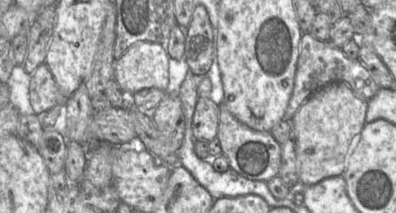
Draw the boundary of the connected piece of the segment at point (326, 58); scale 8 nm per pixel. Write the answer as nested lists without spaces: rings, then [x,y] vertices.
[[[303,33],[300,39],[300,52],[296,65],[294,87],[284,119],[291,122],[299,107],[314,92],[333,82],[346,83],[356,96],[366,100],[370,100],[379,90],[378,85],[371,78],[371,74],[359,59],[349,59],[340,48],[330,41],[320,41],[310,33]]]

